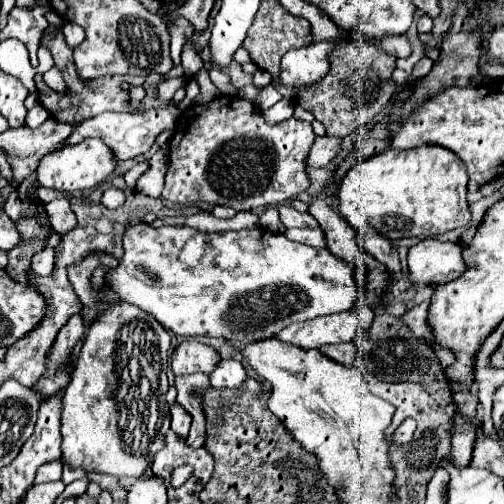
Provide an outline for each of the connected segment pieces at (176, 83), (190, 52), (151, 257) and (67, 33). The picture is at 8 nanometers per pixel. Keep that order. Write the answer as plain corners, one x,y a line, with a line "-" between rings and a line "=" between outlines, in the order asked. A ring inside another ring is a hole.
184,78
164,80
164,82
158,86
158,94
160,94
160,98
164,98
164,100
172,100
174,92
176,92
180,86
184,86
184,84
186,84
186,80
184,80
=
186,42
184,50
182,50
182,68
184,68
184,78
192,78
200,68
204,66
204,62
198,58
196,50
192,48
190,42
=
138,224
128,228
122,239
124,248
124,259
122,263
114,270
108,271
104,276
104,284
120,298
132,304
138,304
142,310
150,312
166,330
174,332
176,336
184,336
184,338
192,338
192,336
208,336
208,338
224,338
224,340
232,340
232,342
240,342
240,344
252,344
258,340
266,340
270,336
276,336
282,328
294,324
294,322
304,322
304,320
312,320
318,316
326,316
326,314
338,314
338,312
346,312
352,308
352,304
358,300
358,282
356,282
356,268
334,258
326,248
312,248
306,244
298,244
288,240
284,234
274,234
270,230
238,230
238,232
200,232
196,228
190,226
162,226
162,228
152,228
148,224
=
66,22
66,24
62,26
62,34
64,34
64,38
66,38
66,44
70,44
72,48
78,46
78,44
82,42
82,38
84,38
82,28
78,28
78,24
72,24
72,22

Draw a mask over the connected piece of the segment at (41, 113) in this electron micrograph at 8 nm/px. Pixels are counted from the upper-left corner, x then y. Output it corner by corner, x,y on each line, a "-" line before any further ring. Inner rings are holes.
36,104
32,110
28,110
26,116
26,126
28,128
38,128
42,122
46,122
50,118
50,112
46,112
46,108
42,108
40,104

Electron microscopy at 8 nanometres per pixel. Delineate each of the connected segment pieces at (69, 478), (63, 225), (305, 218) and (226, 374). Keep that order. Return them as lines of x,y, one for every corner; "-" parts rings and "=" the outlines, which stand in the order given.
62,460
62,480
64,480
64,484
70,484
70,482
74,482
78,480
78,478
86,478
86,472
80,470
80,468
72,470
72,468
=
56,198
56,200
48,202
44,208
46,208
48,220
50,220
54,232
66,234
66,232
70,232
70,230
76,226
74,212
72,212
70,202
68,202
66,198
=
282,204
278,208
280,220
286,228
318,228
318,222
308,214
308,212
298,212
296,208
=
220,360
210,374
212,388
236,388
246,380
246,370
238,360

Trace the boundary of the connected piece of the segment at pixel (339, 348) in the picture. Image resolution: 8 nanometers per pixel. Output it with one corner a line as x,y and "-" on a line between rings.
354,342
322,346
320,350
324,352
324,356
328,356
330,360
336,360
338,364
344,364
344,366
352,366
354,360
356,360
356,356
358,356
358,348
356,348

